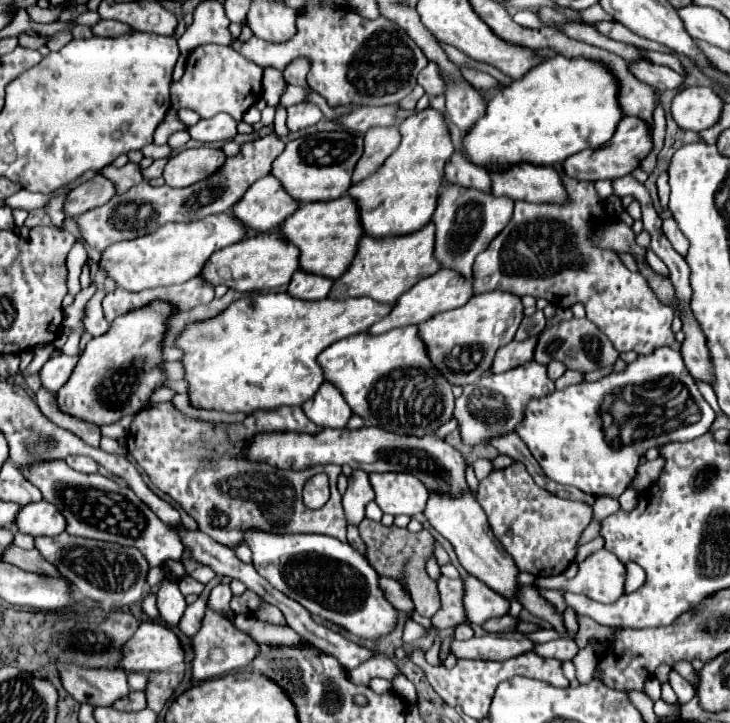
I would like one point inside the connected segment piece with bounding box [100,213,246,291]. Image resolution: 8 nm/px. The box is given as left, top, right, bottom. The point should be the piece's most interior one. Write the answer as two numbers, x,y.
176,253

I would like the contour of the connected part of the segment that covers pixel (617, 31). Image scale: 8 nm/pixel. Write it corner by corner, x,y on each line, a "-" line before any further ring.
604,21
602,23
597,23
596,25
594,25
594,27
603,35
606,35
616,41
630,43
638,48
642,48
645,50
651,50
666,54
674,53
673,50
662,44
636,35
621,23

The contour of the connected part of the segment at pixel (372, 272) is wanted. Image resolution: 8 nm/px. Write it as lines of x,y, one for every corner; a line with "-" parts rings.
430,221
422,229
402,235
402,237
384,237
382,241
374,241
374,237
362,237
358,253
350,265
350,269
334,281
334,287
328,297
332,299
348,299
348,297
372,297
380,303
396,301
406,289
414,287
426,275
434,275
440,271
440,263
434,257
434,223

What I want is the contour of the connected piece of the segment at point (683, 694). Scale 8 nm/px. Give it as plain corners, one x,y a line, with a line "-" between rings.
672,671
672,675
670,675
670,683
672,683
672,689
674,689
674,693
678,695
678,701
680,701
682,705
688,703
688,701
696,695
694,687
692,687
682,675
678,675
676,671

